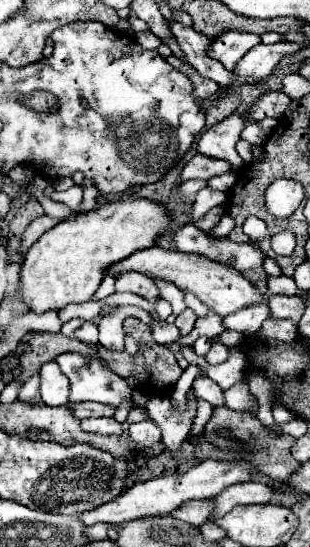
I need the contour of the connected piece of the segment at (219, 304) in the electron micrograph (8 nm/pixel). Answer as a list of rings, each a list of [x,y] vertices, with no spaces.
[[[159,246],[133,252],[125,260],[119,260],[119,262],[111,264],[105,270],[105,274],[111,274],[111,276],[119,276],[119,274],[125,274],[125,272],[141,272],[141,274],[153,278],[153,280],[157,278],[157,280],[173,282],[179,290],[187,290],[187,292],[195,294],[209,310],[213,310],[213,312],[217,312],[221,316],[229,316],[229,314],[233,314],[233,312],[237,312],[241,308],[247,308],[251,304],[257,304],[257,302],[265,302],[267,300],[263,294],[259,294],[253,288],[253,284],[249,280],[245,280],[231,266],[213,262],[207,256],[163,250]]]

